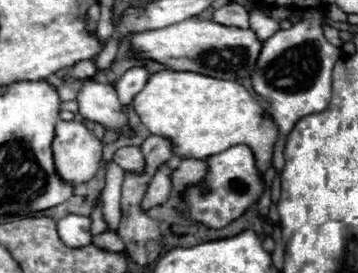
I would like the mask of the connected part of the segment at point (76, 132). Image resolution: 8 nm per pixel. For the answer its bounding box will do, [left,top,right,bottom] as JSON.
[52,120,102,184]

